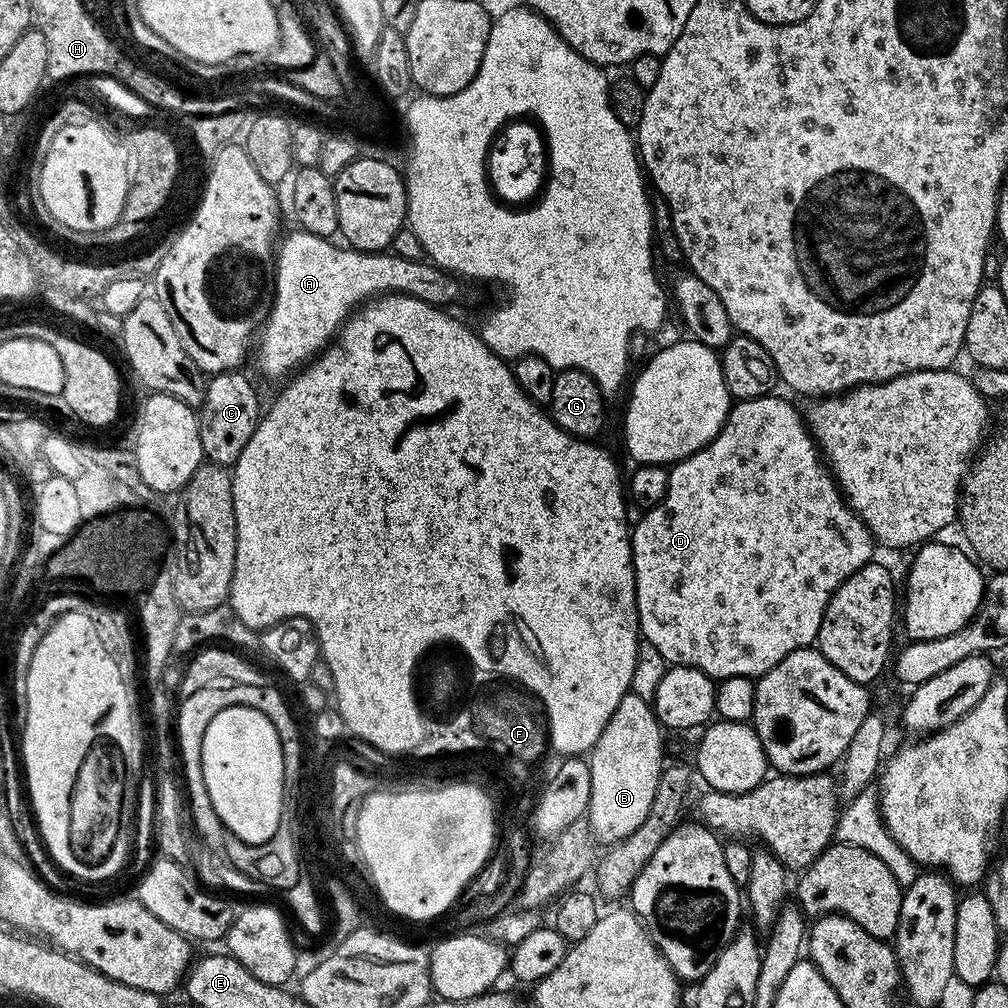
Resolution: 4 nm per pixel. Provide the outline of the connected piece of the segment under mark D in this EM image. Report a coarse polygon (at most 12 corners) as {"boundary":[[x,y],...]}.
{"boundary":[[736,400],[630,532],[640,635],[713,681],[873,563],[796,408]]}

